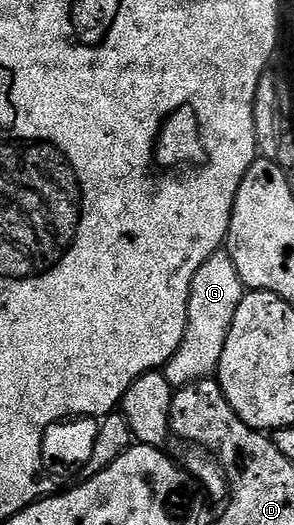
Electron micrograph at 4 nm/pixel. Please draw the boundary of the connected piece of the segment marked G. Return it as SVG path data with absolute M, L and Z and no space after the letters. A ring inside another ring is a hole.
M225 250L214 252L208 262L204 262L204 266L196 270L188 298L188 322L184 338L164 369L171 389L180 389L186 384L205 380L217 373L220 354L224 354L224 338L228 338L232 317L236 314L236 306L240 306L243 295L244 285L240 274L236 274L236 266L232 266L232 258Z

